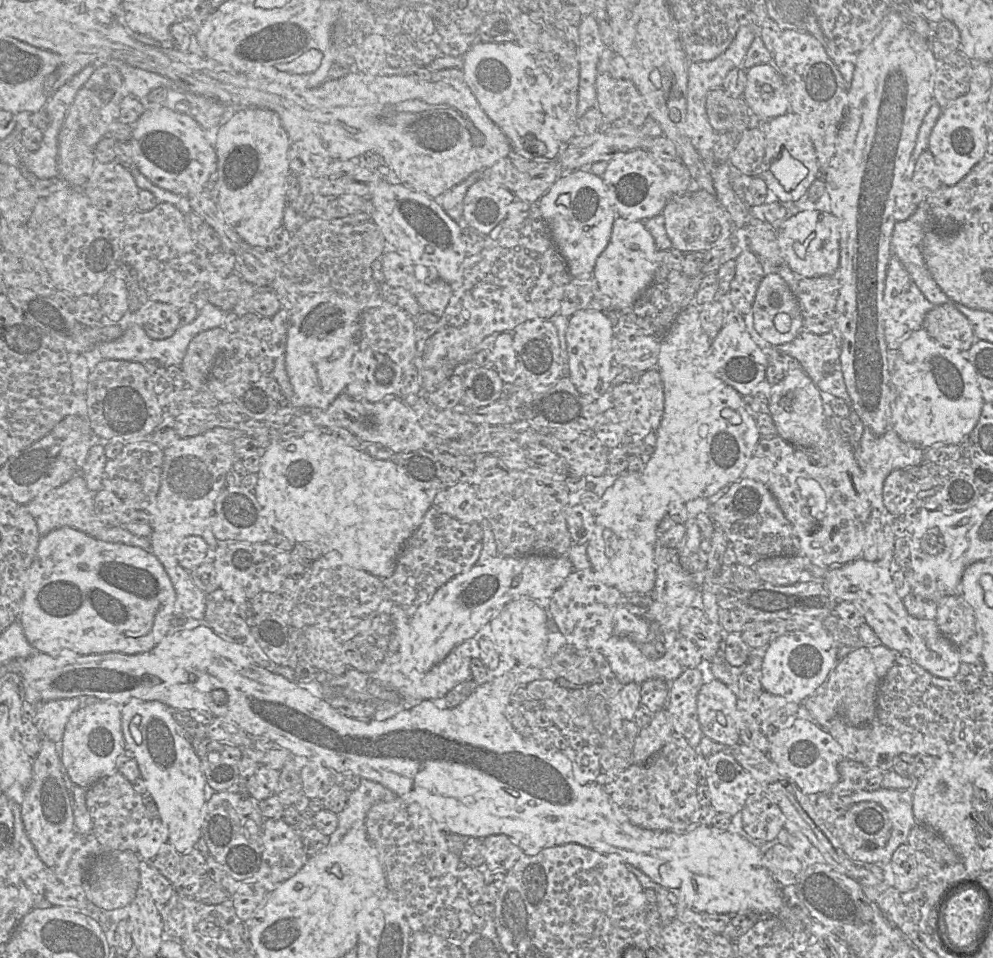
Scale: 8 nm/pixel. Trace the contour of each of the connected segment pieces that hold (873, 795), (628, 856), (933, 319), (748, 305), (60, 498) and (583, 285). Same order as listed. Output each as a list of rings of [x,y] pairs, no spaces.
[[[880,787],[874,791],[857,791],[853,795],[840,797],[851,806],[860,802],[881,805],[891,821],[891,835],[883,850],[881,865],[889,865],[896,849],[907,843],[911,829],[918,823],[913,814],[913,789],[894,790]]]
[[[200,625],[191,630],[172,631],[153,649],[138,654],[107,652],[101,654],[62,655],[53,657],[46,653],[36,652],[24,661],[21,661],[20,677],[22,680],[22,691],[26,688],[32,688],[40,694],[41,699],[44,701],[94,696],[100,701],[113,702],[119,706],[123,706],[130,700],[143,700],[161,701],[171,710],[207,710],[214,717],[220,717],[232,722],[251,737],[264,736],[271,739],[277,747],[288,750],[294,758],[319,762],[337,775],[354,774],[361,779],[367,779],[382,784],[400,798],[416,802],[426,808],[433,819],[444,827],[448,833],[481,839],[490,835],[504,834],[517,846],[522,846],[523,848],[524,843],[539,842],[539,847],[553,847],[577,843],[605,855],[618,856],[623,862],[640,869],[653,881],[660,884],[669,892],[674,893],[680,905],[695,912],[723,913],[730,915],[745,913],[747,911],[759,912],[761,914],[770,914],[772,917],[778,917],[792,933],[794,931],[805,930],[802,922],[796,917],[785,899],[783,889],[764,866],[763,851],[747,838],[729,830],[720,830],[713,826],[704,825],[698,825],[694,828],[686,829],[686,831],[656,831],[636,826],[613,802],[603,786],[596,781],[588,780],[576,763],[571,761],[563,751],[555,747],[544,747],[533,740],[524,738],[518,733],[512,726],[507,715],[507,705],[511,701],[511,694],[518,686],[518,678],[512,672],[507,672],[502,676],[478,685],[461,704],[451,709],[438,708],[432,700],[426,699],[416,702],[414,706],[385,720],[377,720],[374,718],[356,719],[337,712],[330,706],[328,699],[314,697],[307,690],[301,688],[296,682],[291,682],[280,675],[271,673],[267,669],[258,666],[242,646],[225,641],[209,626]]]
[[[951,304],[934,306],[927,313],[923,328],[940,345],[957,352],[968,351],[976,341],[968,319]]]
[[[749,249],[735,258],[735,275],[730,284],[726,302],[742,316],[751,313],[759,284],[766,272],[763,262]]]
[[[80,472],[59,487],[37,496],[30,501],[26,507],[31,516],[35,519],[41,536],[48,534],[54,529],[68,526],[101,541],[122,543],[141,547],[144,550],[150,550],[151,542],[149,537],[139,537],[127,531],[123,526],[110,525],[101,521],[95,513],[94,494],[94,492],[87,488],[85,478]]]
[[[588,276],[571,279],[565,289],[559,314],[569,318],[581,310],[606,312],[619,309],[613,305],[613,301],[607,295],[600,291],[596,280]]]

